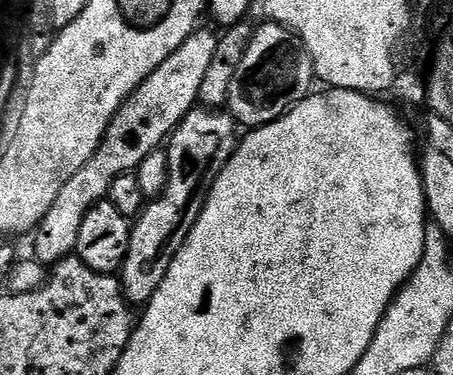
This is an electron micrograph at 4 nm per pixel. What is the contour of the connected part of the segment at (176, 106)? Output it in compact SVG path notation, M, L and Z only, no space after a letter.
M197 27L192 36L186 38L186 42L182 42L182 46L178 46L178 50L174 50L174 54L170 54L170 58L166 58L166 62L162 62L158 70L154 70L154 74L147 76L128 95L118 114L114 114L90 162L86 162L86 166L82 166L82 170L78 170L78 174L74 174L74 178L70 178L70 182L62 186L58 198L54 198L54 206L46 210L40 225L34 230L34 256L41 264L54 266L75 253L83 219L93 204L107 197L114 178L135 173L138 165L146 162L150 154L161 151L176 127L184 121L186 114L197 107L202 78L206 78L206 69L210 62L214 62L214 50L218 50L220 45L220 36L204 27Z

